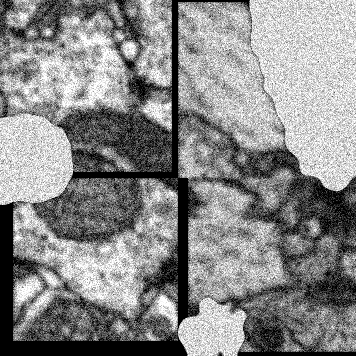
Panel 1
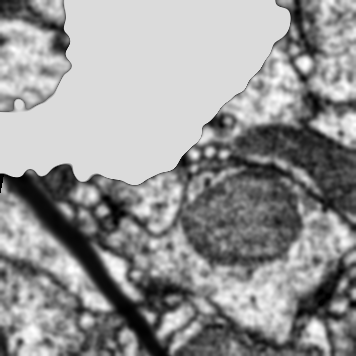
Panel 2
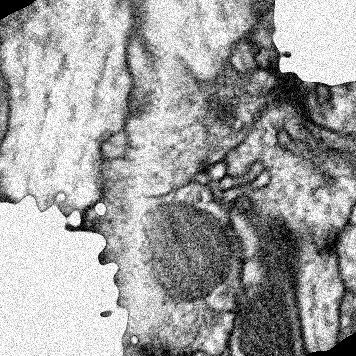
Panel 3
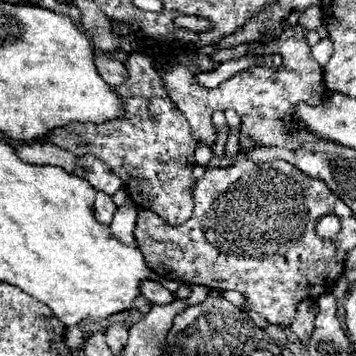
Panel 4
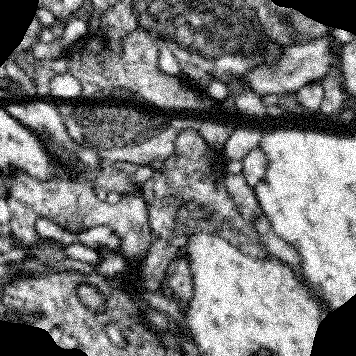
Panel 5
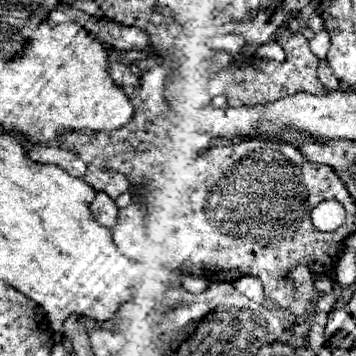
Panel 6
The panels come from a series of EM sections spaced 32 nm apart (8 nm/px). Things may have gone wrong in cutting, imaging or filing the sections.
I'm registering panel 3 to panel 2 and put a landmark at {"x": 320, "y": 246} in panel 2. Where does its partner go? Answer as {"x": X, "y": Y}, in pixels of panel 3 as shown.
{"x": 197, "y": 327}

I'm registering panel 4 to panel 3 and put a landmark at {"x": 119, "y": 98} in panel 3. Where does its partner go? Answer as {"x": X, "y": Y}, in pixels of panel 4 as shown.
{"x": 67, "y": 184}

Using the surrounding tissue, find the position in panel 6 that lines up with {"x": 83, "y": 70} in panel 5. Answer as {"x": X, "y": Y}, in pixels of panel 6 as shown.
{"x": 321, "y": 242}

